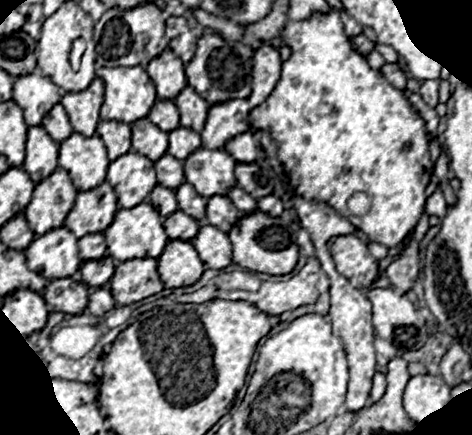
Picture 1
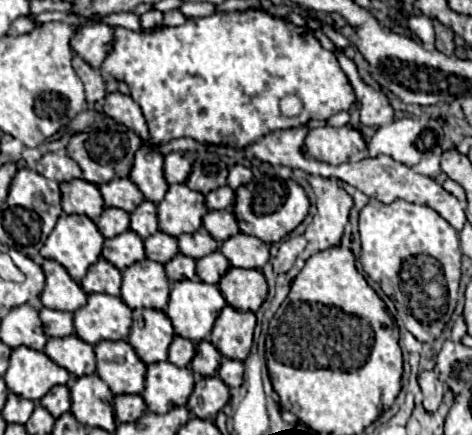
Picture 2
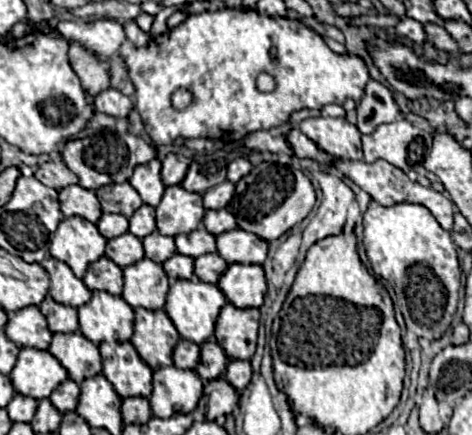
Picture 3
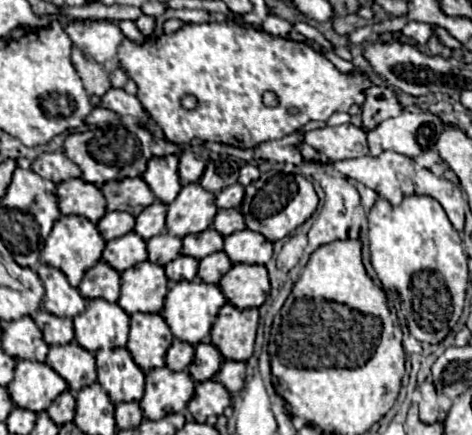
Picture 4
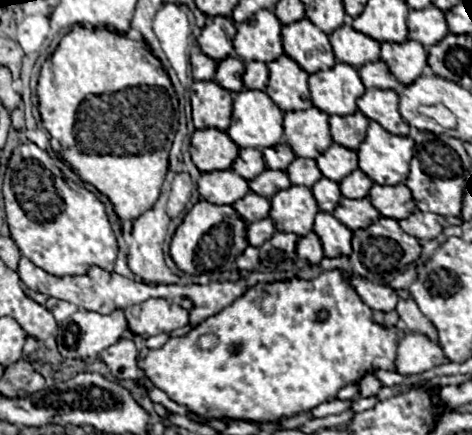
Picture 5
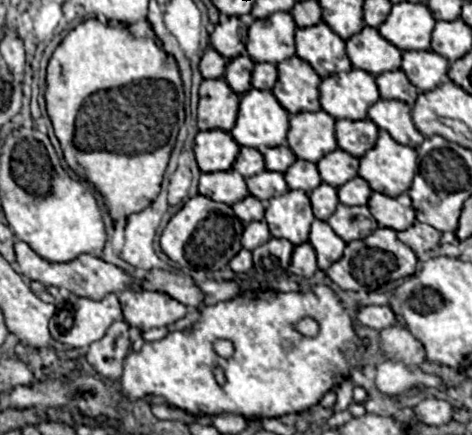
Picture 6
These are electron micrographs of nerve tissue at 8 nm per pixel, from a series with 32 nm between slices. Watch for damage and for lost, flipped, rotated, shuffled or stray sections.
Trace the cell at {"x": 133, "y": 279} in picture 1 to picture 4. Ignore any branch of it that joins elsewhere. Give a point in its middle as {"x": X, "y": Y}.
{"x": 234, "y": 333}

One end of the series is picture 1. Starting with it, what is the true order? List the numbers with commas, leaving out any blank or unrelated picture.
1, 2, 5, 4, 3, 6

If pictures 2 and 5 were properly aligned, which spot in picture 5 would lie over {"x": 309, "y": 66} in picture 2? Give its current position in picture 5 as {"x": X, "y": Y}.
{"x": 194, "y": 383}

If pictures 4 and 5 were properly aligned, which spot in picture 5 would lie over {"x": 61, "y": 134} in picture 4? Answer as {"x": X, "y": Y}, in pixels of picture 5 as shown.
{"x": 427, "y": 257}

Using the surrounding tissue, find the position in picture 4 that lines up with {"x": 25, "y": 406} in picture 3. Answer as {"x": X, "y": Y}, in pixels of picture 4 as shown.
{"x": 25, "y": 420}

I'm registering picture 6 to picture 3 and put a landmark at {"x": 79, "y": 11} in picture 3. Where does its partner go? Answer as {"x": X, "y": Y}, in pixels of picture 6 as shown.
{"x": 422, "y": 397}

